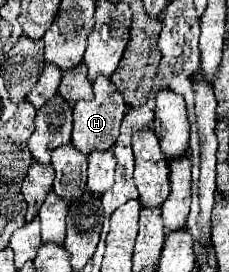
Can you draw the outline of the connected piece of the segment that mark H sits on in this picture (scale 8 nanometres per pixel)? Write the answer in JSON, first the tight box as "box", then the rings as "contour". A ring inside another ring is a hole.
{"box":[72,75,128,155],"contour":[[[104,75],[96,77],[92,87],[94,87],[94,99],[92,101],[78,101],[74,105],[72,145],[76,145],[76,149],[80,149],[86,155],[92,153],[92,149],[110,149],[116,143],[116,139],[120,135],[122,117],[128,109],[122,95],[118,93],[118,89],[114,87],[114,83],[108,77],[104,77]]]}

